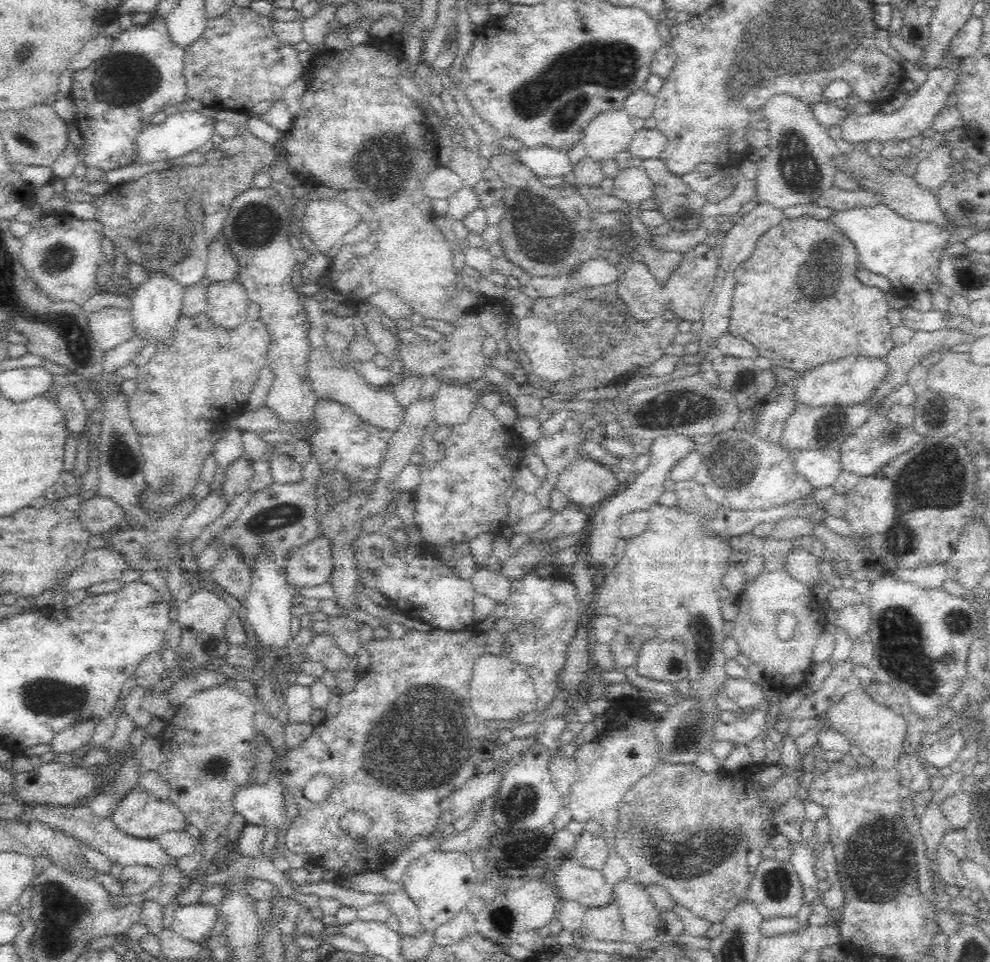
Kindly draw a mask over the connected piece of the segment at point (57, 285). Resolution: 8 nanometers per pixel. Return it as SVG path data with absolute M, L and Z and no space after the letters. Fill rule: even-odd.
M68 212L55 216L42 215L32 223L30 231L22 239L20 260L34 283L45 294L48 294L51 300L74 302L82 306L98 294L94 291L94 284L96 284L94 274L96 274L96 266L102 262L102 238L104 238L104 233L101 232L95 221L79 219Z

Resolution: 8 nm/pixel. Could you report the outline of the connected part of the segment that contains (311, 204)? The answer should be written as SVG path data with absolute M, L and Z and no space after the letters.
M334 196L320 198L320 200L308 200L301 219L304 232L309 235L316 246L316 250L325 255L328 255L332 246L336 246L338 239L354 229L361 221L360 214L354 208L350 208L344 200L338 201Z

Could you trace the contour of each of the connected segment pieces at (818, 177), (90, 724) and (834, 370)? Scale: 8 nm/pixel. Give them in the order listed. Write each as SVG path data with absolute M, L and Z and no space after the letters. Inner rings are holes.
M788 93L770 97L759 114L768 125L765 138L766 148L770 152L758 162L754 201L770 203L782 210L798 204L816 202L820 194L833 185L837 171L834 158L841 154L838 141L830 136L828 127L818 123L809 104Z
M86 720L65 728L63 732L56 734L56 737L52 738L52 742L50 742L52 753L69 753L74 755L79 749L86 748L93 740L98 723L96 720Z
M864 355L840 357L838 360L819 364L797 377L795 384L797 403L812 406L864 405L864 400L870 396L886 371L887 366L883 359L868 358Z

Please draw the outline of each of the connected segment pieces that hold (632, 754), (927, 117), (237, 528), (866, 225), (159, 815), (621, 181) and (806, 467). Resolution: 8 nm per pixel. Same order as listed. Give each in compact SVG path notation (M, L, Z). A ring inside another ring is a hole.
M638 710L634 712L636 718L628 720L628 730L624 730L622 722L616 720L615 732L610 738L596 739L577 750L571 750L571 755L574 756L577 763L578 778L569 788L570 804L568 804L568 808L572 812L572 820L588 822L588 825L590 825L590 820L596 820L602 824L601 835L609 850L602 872L605 874L607 884L612 886L629 880L629 866L618 855L616 839L614 839L614 832L617 831L619 820L619 805L630 786L660 764L658 747L655 744L654 713L650 713L648 710L642 710L641 713L643 718L638 720ZM630 726L634 726L638 730L630 730Z
M955 56L955 58L952 58L952 66L950 68L936 67L932 71L928 71L928 78L926 78L925 82L908 95L906 102L896 112L890 112L889 114L875 107L871 113L863 115L849 113L840 122L841 140L846 140L850 144L873 140L883 143L923 135L927 129L933 126L933 118L946 106L948 96L954 92L956 79L958 79L962 71L962 62L964 62L964 57Z
M312 454L307 458L302 474L304 478L296 484L272 483L268 488L251 493L251 498L240 511L236 521L214 534L218 542L218 557L224 559L227 553L236 551L250 569L261 562L263 553L268 553L279 574L286 579L286 564L289 556L311 540L320 536L320 522L315 517L315 482L319 475L319 464Z
M880 202L872 207L838 211L829 218L834 219L841 231L854 243L859 259L858 267L884 276L894 292L900 286L911 289L916 284L922 284L920 278L931 282L933 287L936 285L940 258L950 238L950 232L938 224L908 220Z
M138 790L127 792L121 799L114 801L109 820L116 825L118 830L143 839L156 839L165 832L185 830L188 825L174 804L158 801L151 794Z
M629 166L625 170L620 170L613 180L612 194L624 202L640 205L640 202L652 196L653 182L641 166Z
M839 449L833 451L806 451L806 450L792 450L794 469L804 475L810 481L810 485L814 488L826 488L832 486L841 471L841 455Z

